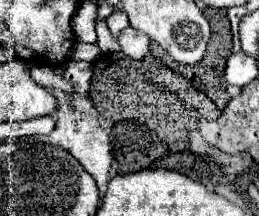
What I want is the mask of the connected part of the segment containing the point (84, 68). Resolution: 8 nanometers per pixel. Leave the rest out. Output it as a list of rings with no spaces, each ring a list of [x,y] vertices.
[[[70,60],[70,64],[66,64],[66,72],[64,78],[70,80],[76,88],[76,94],[88,94],[86,82],[92,76],[92,64],[90,62],[74,62]]]

